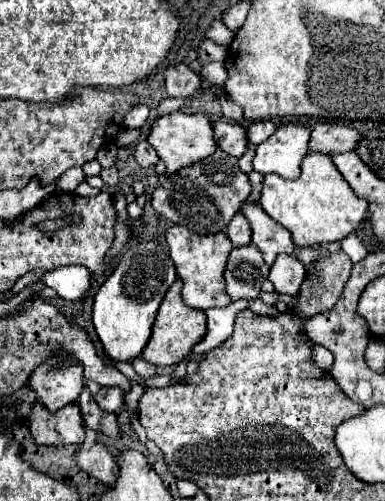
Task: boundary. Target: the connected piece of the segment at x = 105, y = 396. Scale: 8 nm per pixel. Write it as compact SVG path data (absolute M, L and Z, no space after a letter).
M101 388L97 394L93 394L93 400L99 404L99 408L107 412L117 412L123 406L123 390L121 388Z

